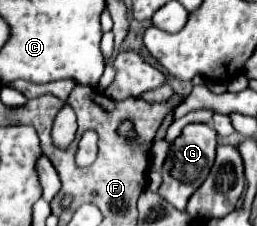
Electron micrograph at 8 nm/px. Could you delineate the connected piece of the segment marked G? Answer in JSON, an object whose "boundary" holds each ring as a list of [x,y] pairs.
{"boundary":[[[188,124],[182,134],[172,142],[170,154],[162,166],[162,186],[158,194],[166,198],[170,204],[174,204],[178,210],[184,210],[188,204],[188,196],[200,188],[200,184],[206,180],[216,156],[216,130],[212,130],[208,124]]]}

